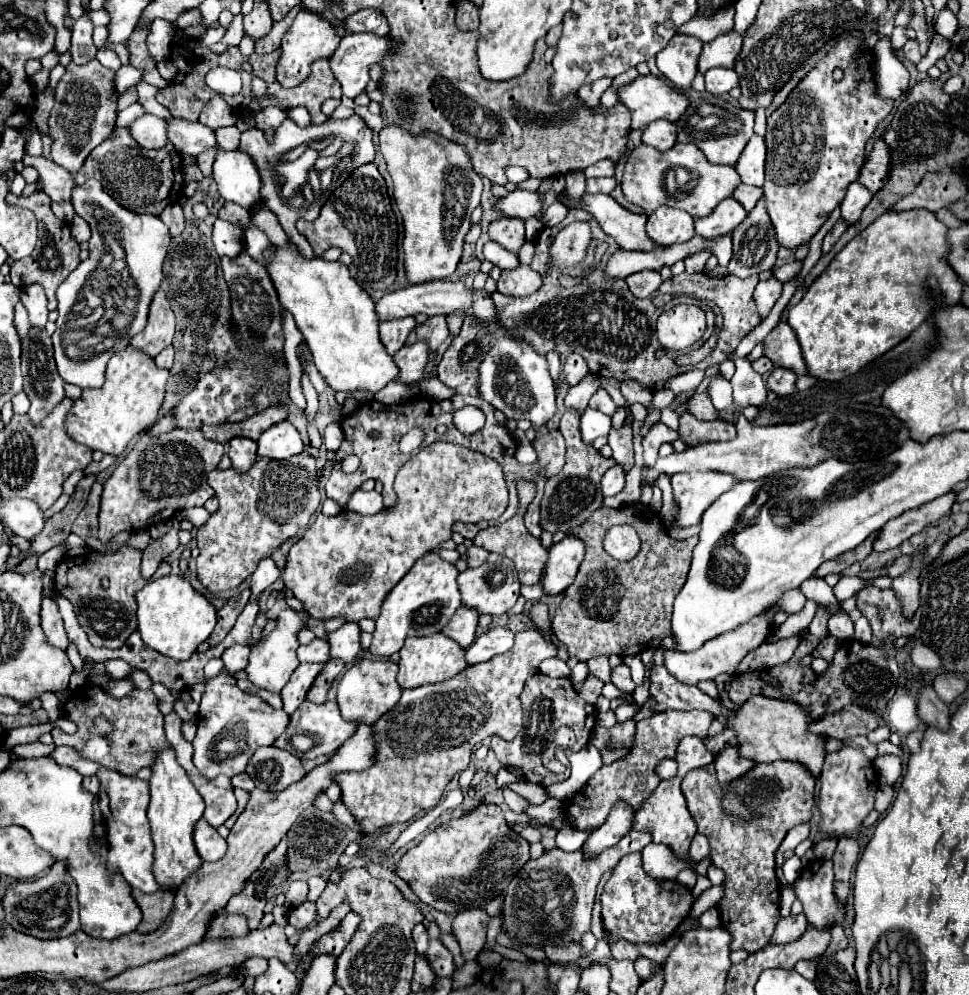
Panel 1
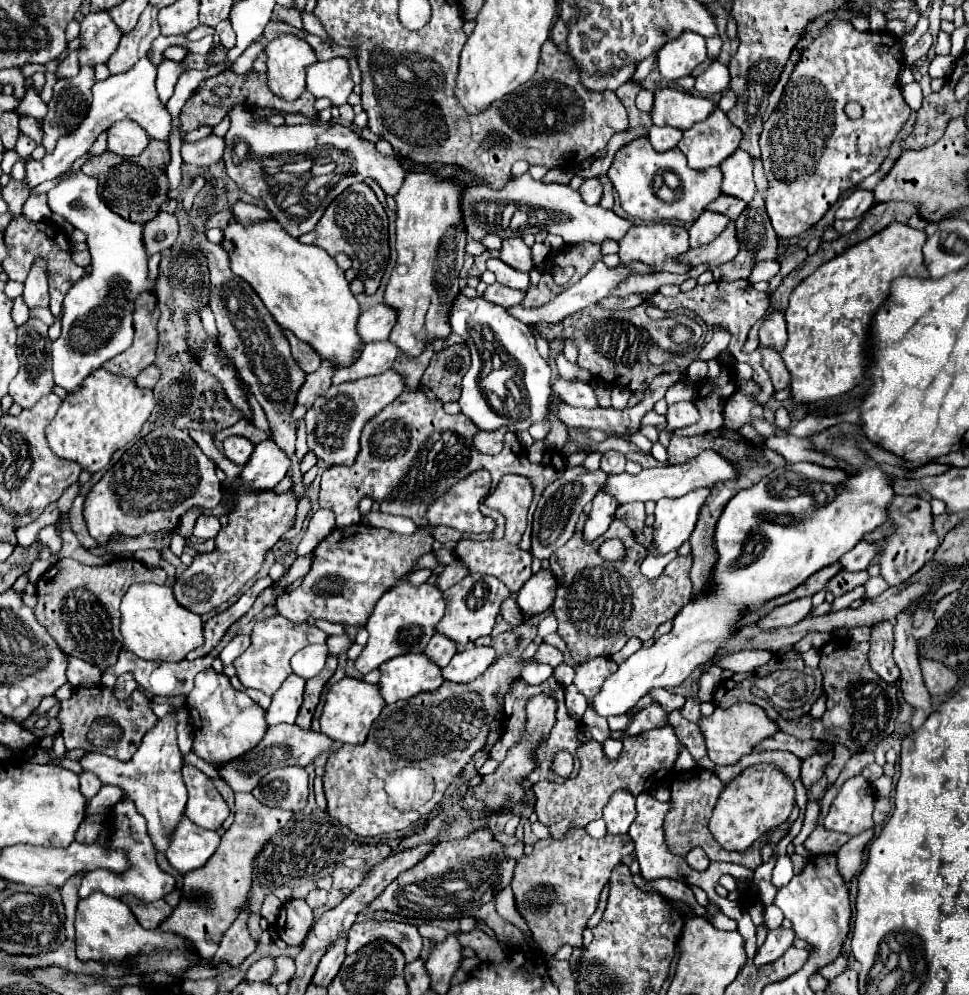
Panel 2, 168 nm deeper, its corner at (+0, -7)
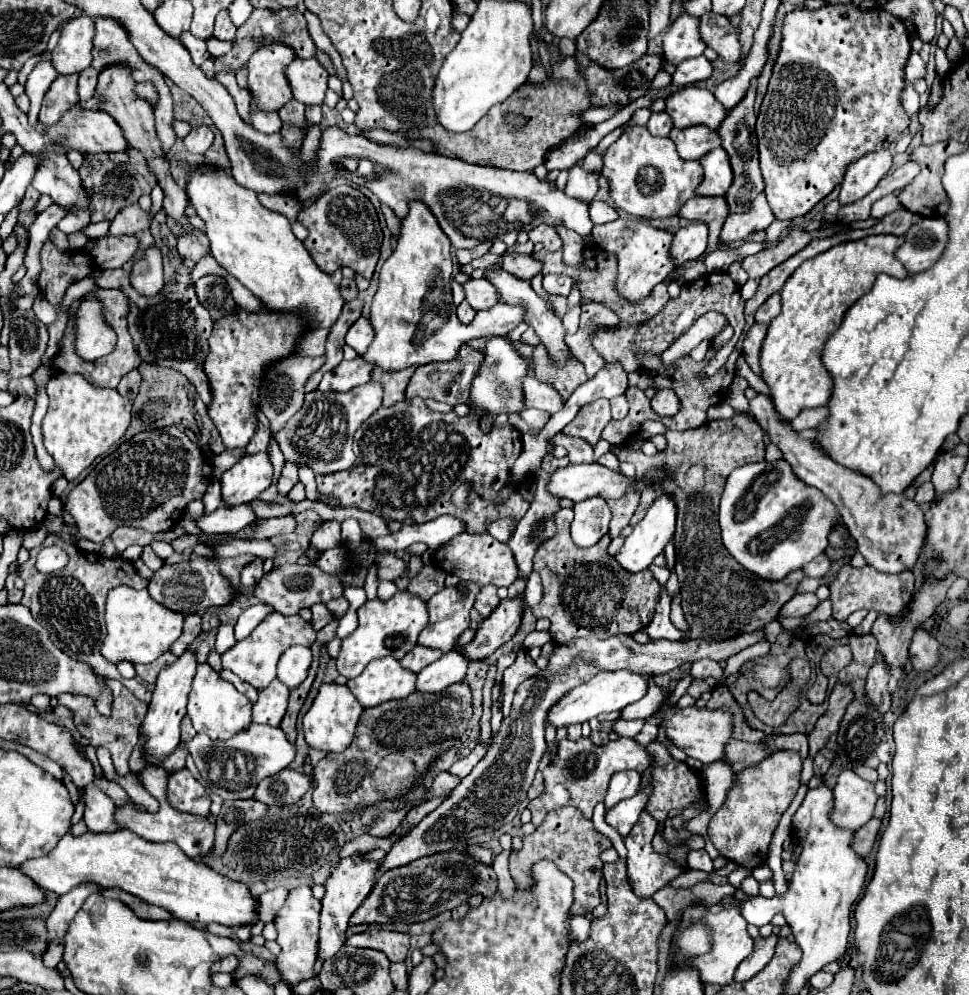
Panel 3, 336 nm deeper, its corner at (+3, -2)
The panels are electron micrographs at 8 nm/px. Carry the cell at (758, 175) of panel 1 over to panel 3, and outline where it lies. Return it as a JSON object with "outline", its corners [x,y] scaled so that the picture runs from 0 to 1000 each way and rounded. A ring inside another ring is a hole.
{"outline":[[[741,148],[729,154],[722,164],[727,168],[727,182],[720,188],[720,196],[749,196],[755,188],[755,166],[751,162],[751,154]]]}

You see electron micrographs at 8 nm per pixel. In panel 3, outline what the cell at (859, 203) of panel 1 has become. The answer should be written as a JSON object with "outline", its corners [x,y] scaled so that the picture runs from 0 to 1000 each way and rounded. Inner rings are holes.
{"outline":[[[916,150],[900,152],[890,160],[881,162],[875,168],[867,188],[867,198],[865,198],[867,206],[877,206],[896,196],[906,186],[906,182],[916,174],[918,166],[921,166],[921,156]]]}

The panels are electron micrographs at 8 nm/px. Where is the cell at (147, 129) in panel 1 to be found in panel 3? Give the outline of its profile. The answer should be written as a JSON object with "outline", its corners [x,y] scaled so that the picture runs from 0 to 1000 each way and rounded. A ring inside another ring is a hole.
{"outline":[[[76,106],[50,132],[50,140],[58,146],[70,146],[87,154],[130,152],[132,144],[116,116],[107,112],[85,112]]]}

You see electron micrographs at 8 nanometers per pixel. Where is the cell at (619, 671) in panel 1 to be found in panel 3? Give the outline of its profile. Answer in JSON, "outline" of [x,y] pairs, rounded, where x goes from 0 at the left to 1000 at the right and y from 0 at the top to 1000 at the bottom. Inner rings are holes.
{"outline":[[[782,632],[780,636],[770,636],[768,640],[755,640],[755,644],[671,644],[667,648],[656,646],[650,638],[634,638],[625,644],[603,640],[592,642],[582,648],[574,648],[568,668],[555,676],[553,680],[547,680],[541,684],[528,707],[526,719],[518,725],[516,737],[508,749],[508,753],[502,757],[502,761],[487,773],[483,781],[475,785],[475,789],[456,805],[454,811],[450,811],[446,817],[442,817],[419,841],[411,843],[407,851],[398,857],[398,861],[390,869],[390,877],[396,877],[407,871],[421,869],[433,861],[464,855],[477,847],[481,847],[487,841],[493,841],[497,837],[508,837],[522,827],[528,827],[533,821],[537,807],[543,803],[543,795],[555,775],[555,767],[563,755],[563,743],[561,743],[561,721],[566,721],[566,713],[586,696],[586,692],[592,692],[594,688],[601,688],[603,684],[611,682],[619,674],[634,674],[648,670],[658,676],[667,678],[681,678],[689,676],[698,670],[702,670],[708,664],[718,664],[724,660],[745,664],[762,654],[788,644],[791,636],[788,632]]]}

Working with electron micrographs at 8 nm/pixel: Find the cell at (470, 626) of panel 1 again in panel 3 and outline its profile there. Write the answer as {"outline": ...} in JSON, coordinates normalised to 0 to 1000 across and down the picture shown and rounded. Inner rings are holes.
{"outline":[[[429,648],[425,654],[419,656],[419,660],[415,662],[415,668],[427,676],[433,676],[440,668],[448,666],[450,662],[454,662],[458,656],[454,656],[452,652],[442,652],[438,648]]]}

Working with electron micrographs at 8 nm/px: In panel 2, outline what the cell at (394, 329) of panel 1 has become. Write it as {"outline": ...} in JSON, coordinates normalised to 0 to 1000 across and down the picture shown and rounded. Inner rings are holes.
{"outline":[[[399,342],[389,344],[389,346],[379,346],[370,358],[370,364],[358,370],[346,372],[344,386],[356,386],[356,384],[366,384],[366,382],[381,380],[381,378],[391,378],[404,370],[410,356],[412,352],[408,352],[408,348],[404,348],[404,344]]]}

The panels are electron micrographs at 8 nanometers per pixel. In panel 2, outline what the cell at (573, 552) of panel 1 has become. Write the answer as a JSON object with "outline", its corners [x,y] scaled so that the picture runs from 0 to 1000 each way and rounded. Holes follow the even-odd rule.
{"outline":[[[556,573],[552,579],[548,579],[542,589],[534,595],[534,609],[538,611],[538,617],[542,623],[562,615],[569,611],[569,605],[573,603],[573,579],[569,579],[569,573]]]}

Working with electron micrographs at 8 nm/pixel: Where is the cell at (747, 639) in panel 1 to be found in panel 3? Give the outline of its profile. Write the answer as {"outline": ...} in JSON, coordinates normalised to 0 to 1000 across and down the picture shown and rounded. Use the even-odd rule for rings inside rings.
{"outline":[[[821,596],[809,608],[809,612],[805,612],[805,618],[807,620],[828,620],[828,618],[836,618],[842,608],[844,608],[844,602],[842,602],[840,596]]]}

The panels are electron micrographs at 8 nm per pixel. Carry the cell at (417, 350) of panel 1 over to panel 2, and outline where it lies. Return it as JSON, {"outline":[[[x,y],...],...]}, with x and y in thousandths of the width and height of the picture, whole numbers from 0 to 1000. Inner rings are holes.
{"outline":[[[399,372],[387,380],[342,388],[340,394],[325,402],[325,406],[313,418],[319,452],[337,468],[362,468],[370,456],[370,438],[375,428],[399,406],[404,406],[414,394],[416,380],[406,376],[406,372]]]}

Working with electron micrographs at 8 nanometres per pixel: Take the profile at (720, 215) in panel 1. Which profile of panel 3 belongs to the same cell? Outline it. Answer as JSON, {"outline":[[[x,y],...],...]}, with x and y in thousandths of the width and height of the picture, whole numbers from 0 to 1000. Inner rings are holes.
{"outline":[[[714,224],[710,228],[700,230],[693,244],[693,258],[698,266],[704,266],[710,260],[722,258],[731,248],[731,226],[729,224]]]}

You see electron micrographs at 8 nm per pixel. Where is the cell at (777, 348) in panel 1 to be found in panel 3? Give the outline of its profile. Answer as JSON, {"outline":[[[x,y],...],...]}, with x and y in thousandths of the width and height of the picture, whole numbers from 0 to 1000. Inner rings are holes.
{"outline":[[[799,294],[788,307],[782,309],[782,313],[780,313],[780,323],[782,323],[782,325],[788,325],[788,327],[795,327],[797,321],[805,315],[805,307],[807,307],[805,294]]]}

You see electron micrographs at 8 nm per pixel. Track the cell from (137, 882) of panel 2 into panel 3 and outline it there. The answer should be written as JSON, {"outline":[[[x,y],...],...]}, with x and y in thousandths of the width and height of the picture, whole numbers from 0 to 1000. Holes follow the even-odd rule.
{"outline":[[[83,887],[78,889],[74,895],[70,895],[68,899],[64,899],[56,912],[56,916],[52,918],[50,922],[50,940],[52,940],[52,946],[58,944],[58,942],[66,942],[68,934],[70,934],[70,928],[76,924],[78,916],[85,912],[87,904],[93,899],[93,897],[101,897],[99,889],[95,887]]]}

